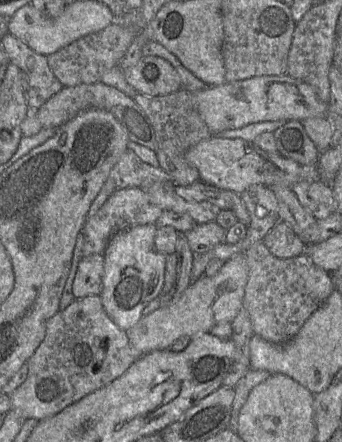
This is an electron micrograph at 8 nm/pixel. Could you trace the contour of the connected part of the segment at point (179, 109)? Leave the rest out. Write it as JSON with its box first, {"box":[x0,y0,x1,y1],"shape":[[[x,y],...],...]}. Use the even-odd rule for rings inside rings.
{"box":[137,88,213,186],"shape":[[[181,88],[164,96],[146,96],[137,93],[137,105],[146,113],[155,131],[156,155],[159,167],[176,186],[187,186],[200,181],[198,170],[187,162],[185,154],[192,146],[213,136],[202,120],[194,103],[193,93]]]}

